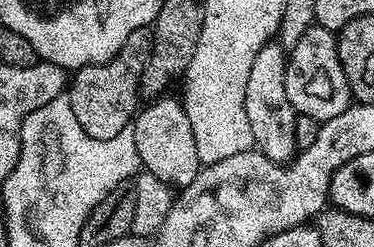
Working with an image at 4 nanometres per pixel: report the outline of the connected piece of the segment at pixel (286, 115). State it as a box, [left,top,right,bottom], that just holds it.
[245,41,297,164]

